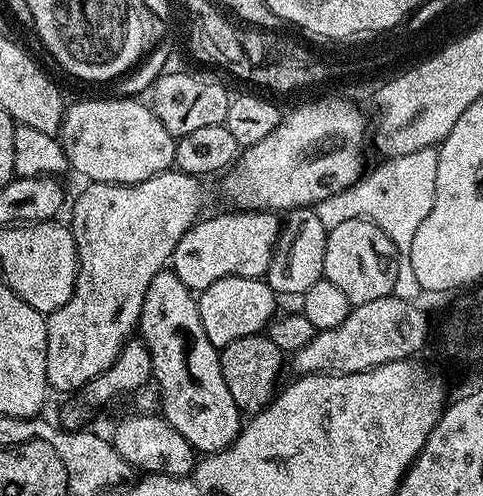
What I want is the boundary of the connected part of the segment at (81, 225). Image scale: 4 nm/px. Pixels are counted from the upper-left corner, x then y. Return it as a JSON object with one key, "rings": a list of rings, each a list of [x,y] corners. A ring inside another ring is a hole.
{"rings":[[[171,170],[161,172],[144,182],[136,182],[135,184],[95,184],[90,182],[85,185],[87,188],[79,194],[78,201],[74,204],[74,224],[72,223],[74,241],[76,242],[76,250],[78,251],[78,277],[74,283],[74,293],[72,294],[72,298],[68,298],[68,302],[64,302],[64,306],[60,306],[60,310],[51,312],[46,316],[46,333],[48,334],[46,382],[53,391],[55,388],[58,392],[77,393],[79,388],[83,388],[85,384],[92,382],[92,378],[104,374],[104,370],[108,370],[112,366],[112,362],[116,362],[116,358],[120,354],[122,347],[126,344],[127,340],[135,335],[138,319],[142,313],[142,307],[146,301],[148,286],[152,282],[152,278],[156,278],[156,274],[163,271],[171,263],[180,238],[184,238],[186,231],[193,224],[198,223],[200,217],[203,215],[202,207],[206,204],[206,192],[202,189],[202,184],[203,181],[199,177],[185,176],[180,171]]]}

